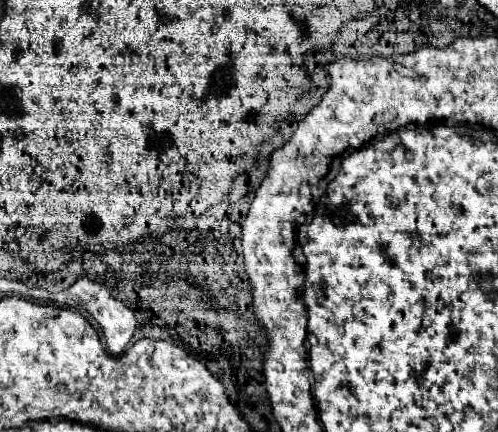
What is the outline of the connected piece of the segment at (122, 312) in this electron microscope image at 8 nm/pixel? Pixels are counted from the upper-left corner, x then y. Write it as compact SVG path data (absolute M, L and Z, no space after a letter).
M87 277L77 279L67 291L53 293L53 295L47 293L47 301L65 303L65 305L75 307L75 309L85 309L85 311L101 325L101 329L103 329L103 333L105 333L107 349L109 349L109 353L113 353L113 355L119 355L119 353L125 351L125 347L127 347L127 343L131 341L133 331L135 331L135 327L137 327L137 321L135 321L133 311L131 311L129 307L125 307L121 301L117 301L115 297L111 297L111 293L109 293L109 289L107 289L105 285L95 283L95 281L87 279Z

